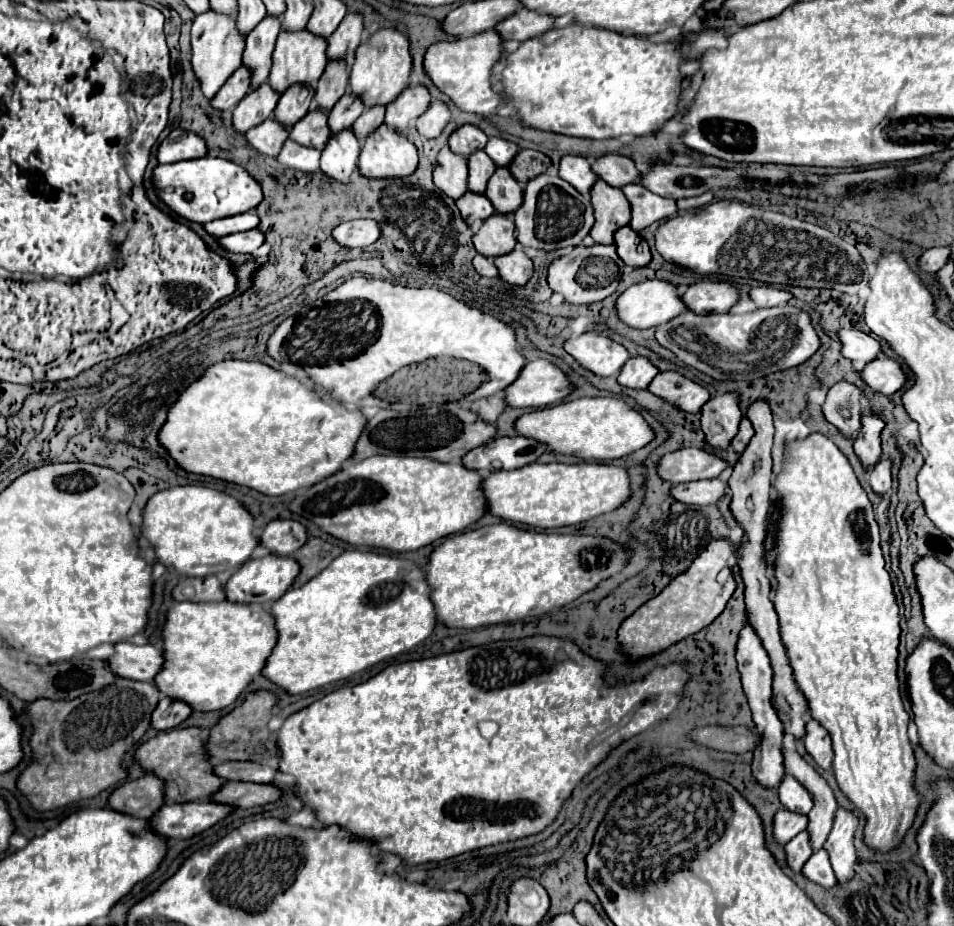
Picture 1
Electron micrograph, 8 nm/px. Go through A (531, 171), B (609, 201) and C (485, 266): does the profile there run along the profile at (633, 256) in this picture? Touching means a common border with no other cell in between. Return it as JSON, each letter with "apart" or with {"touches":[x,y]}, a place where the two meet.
{"A":"apart","B":{"touches":[617,230]},"C":"apart"}

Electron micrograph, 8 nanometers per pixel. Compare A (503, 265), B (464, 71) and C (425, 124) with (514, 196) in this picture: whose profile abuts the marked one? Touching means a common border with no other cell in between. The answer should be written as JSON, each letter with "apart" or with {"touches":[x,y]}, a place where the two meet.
{"A":"apart","B":"apart","C":"apart"}

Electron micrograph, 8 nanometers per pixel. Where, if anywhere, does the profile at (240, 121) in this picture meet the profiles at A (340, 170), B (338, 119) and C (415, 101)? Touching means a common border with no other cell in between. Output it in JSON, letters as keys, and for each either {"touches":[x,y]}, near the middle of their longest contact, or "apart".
{"A":"apart","B":"apart","C":"apart"}

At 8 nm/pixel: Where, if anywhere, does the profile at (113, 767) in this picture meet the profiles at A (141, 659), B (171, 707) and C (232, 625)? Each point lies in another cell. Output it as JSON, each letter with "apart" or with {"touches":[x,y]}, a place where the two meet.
{"A":{"touches":[132,679]},"B":{"touches":[153,710]},"C":{"touches":[157,687]}}

